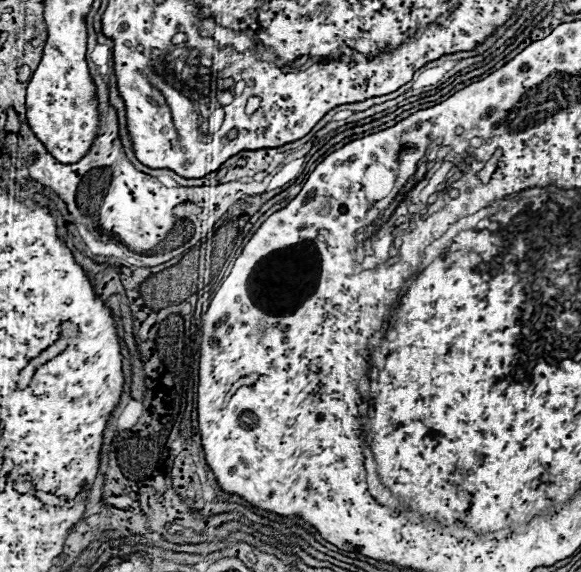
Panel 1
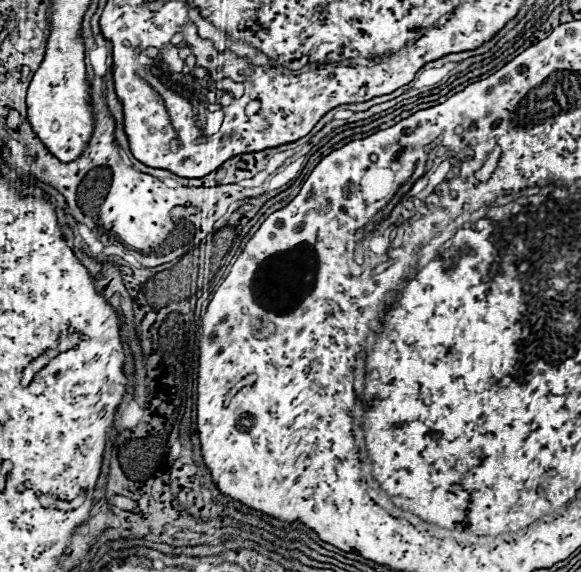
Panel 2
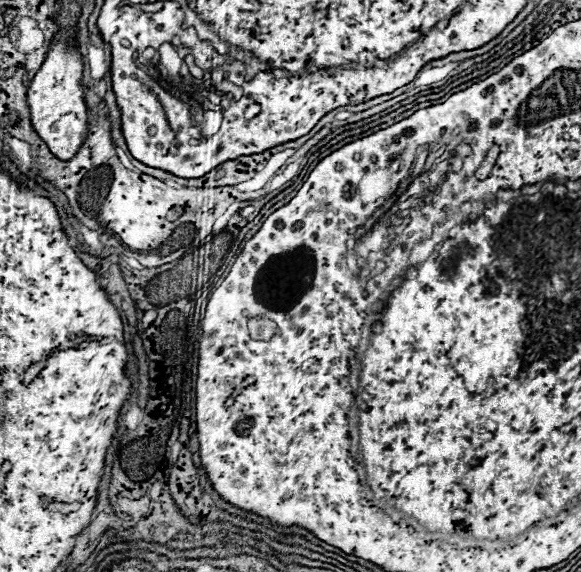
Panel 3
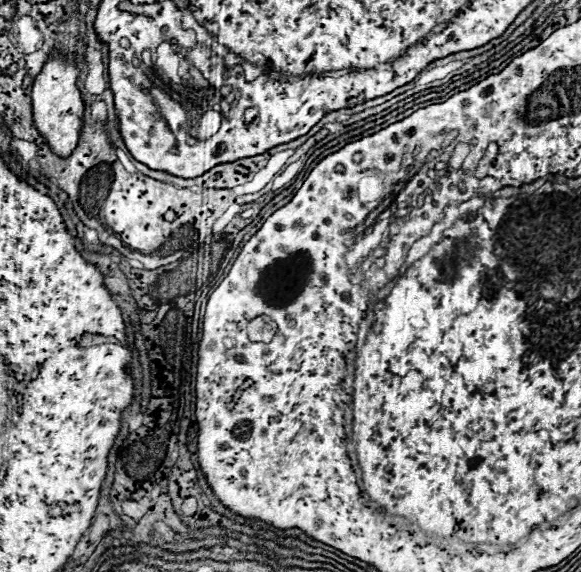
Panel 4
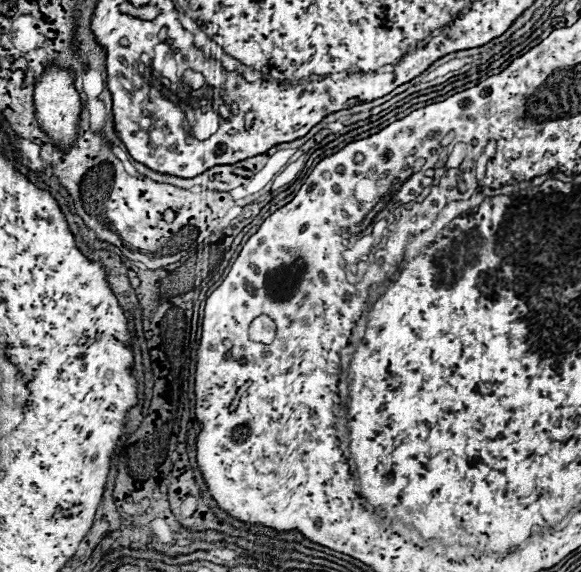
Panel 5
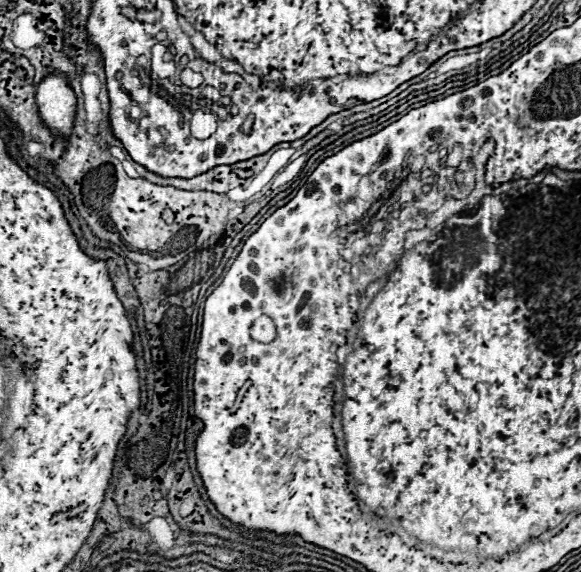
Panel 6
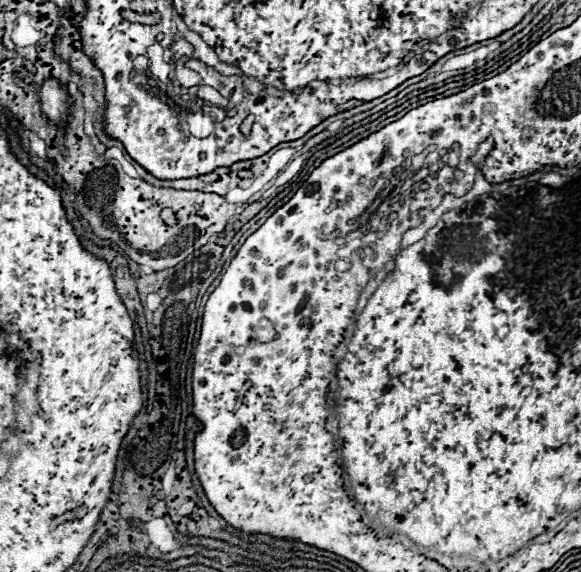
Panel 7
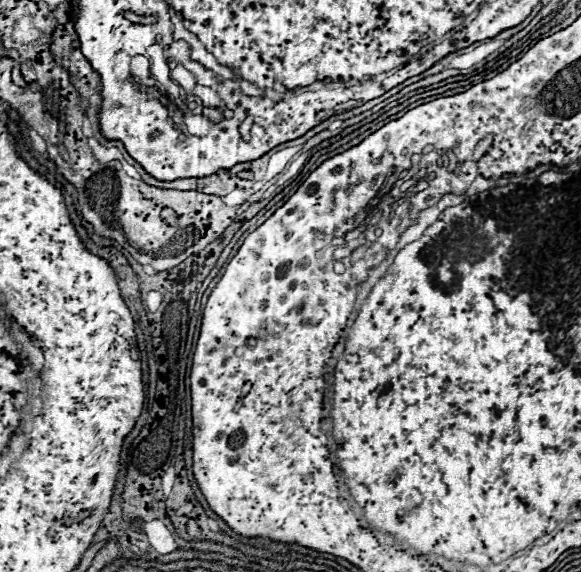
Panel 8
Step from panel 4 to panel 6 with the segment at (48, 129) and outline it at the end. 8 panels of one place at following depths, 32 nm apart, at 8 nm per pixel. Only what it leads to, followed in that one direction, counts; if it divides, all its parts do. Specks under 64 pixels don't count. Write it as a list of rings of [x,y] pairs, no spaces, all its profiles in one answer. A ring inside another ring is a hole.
[[[62,74],[46,76],[36,92],[40,118],[56,136],[70,136],[76,114],[76,96]]]

